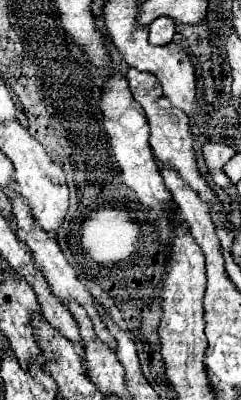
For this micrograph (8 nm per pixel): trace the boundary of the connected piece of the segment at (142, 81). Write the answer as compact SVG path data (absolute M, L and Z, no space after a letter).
M129 68L127 70L127 80L129 80L129 88L133 92L133 98L141 104L141 108L145 110L145 116L149 120L149 126L151 126L151 148L155 152L155 158L165 164L165 166L171 166L173 170L179 172L179 176L183 178L183 182L187 186L191 186L199 198L203 202L207 202L209 208L213 208L219 198L217 198L217 192L209 186L209 182L205 180L205 176L199 172L199 166L197 166L197 154L195 154L195 136L191 132L191 124L189 124L189 118L173 108L169 104L169 100L163 96L163 90L157 82L157 78L153 74L147 74L147 72L141 72L141 70L135 70L135 68Z

